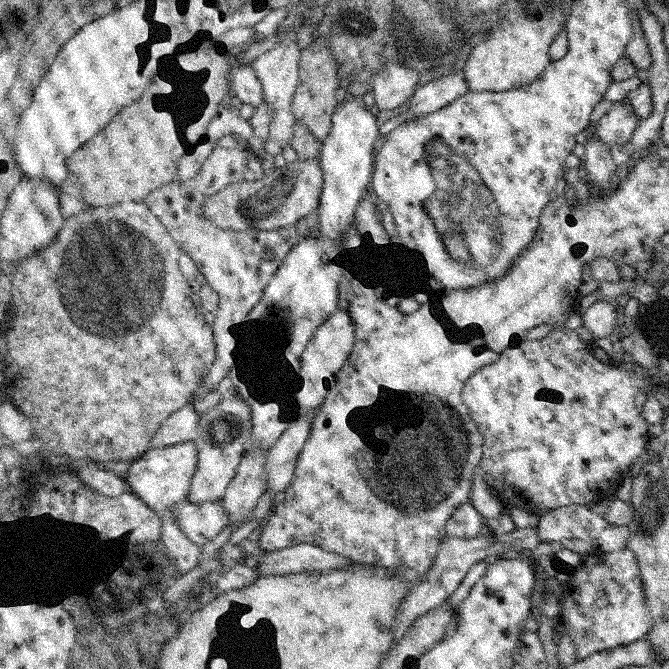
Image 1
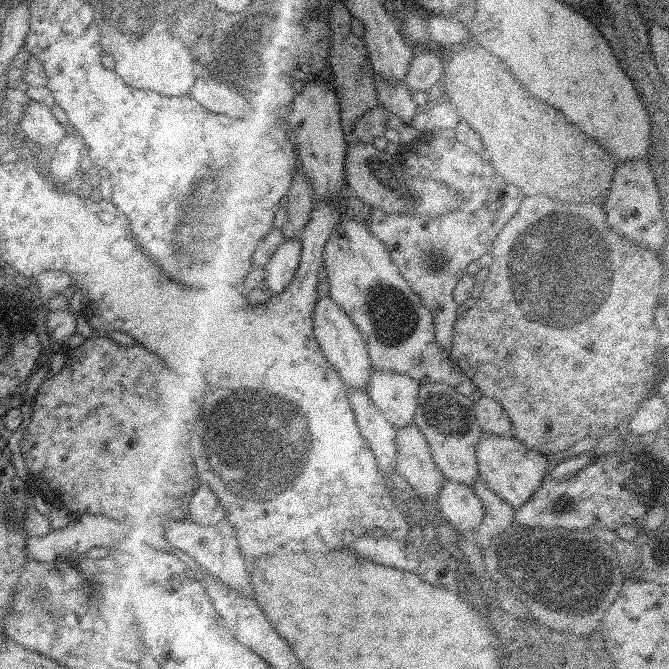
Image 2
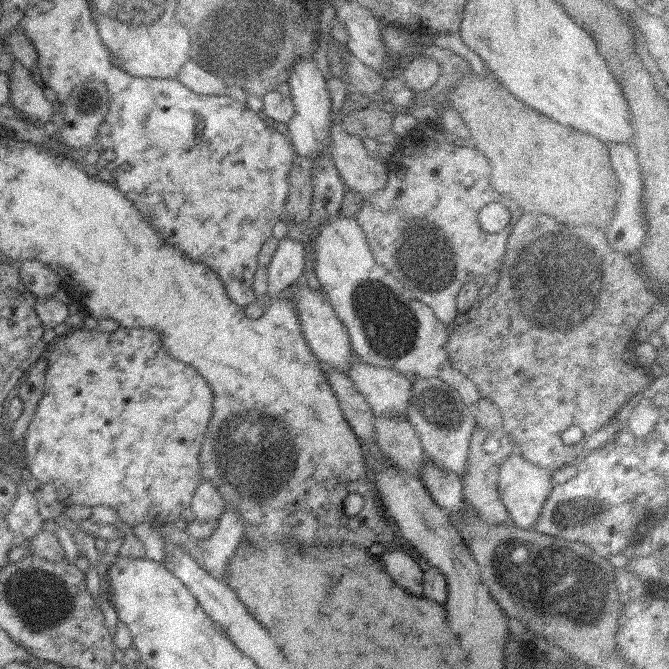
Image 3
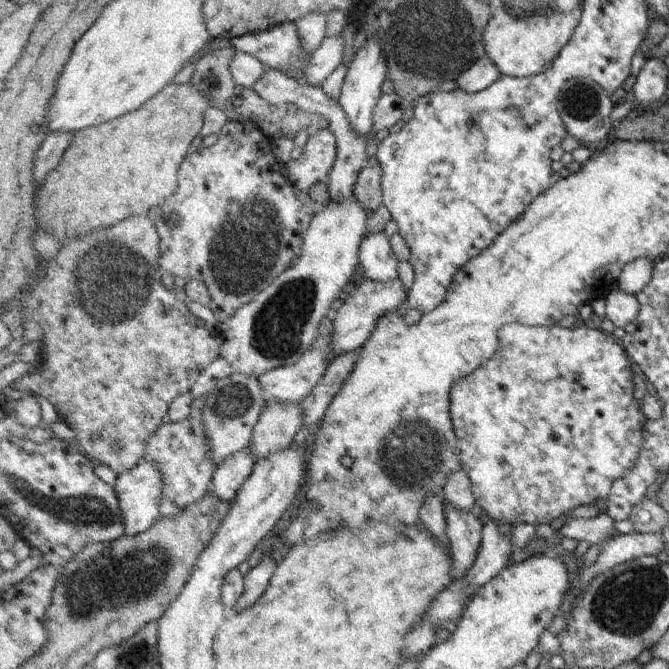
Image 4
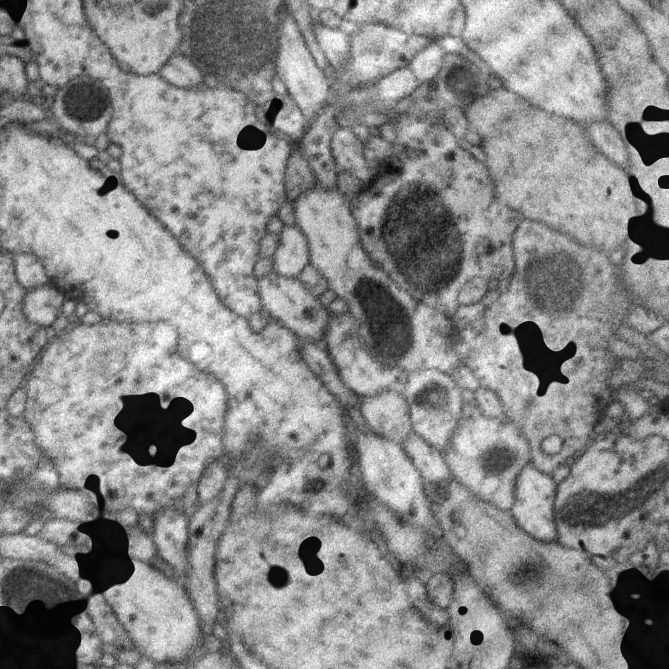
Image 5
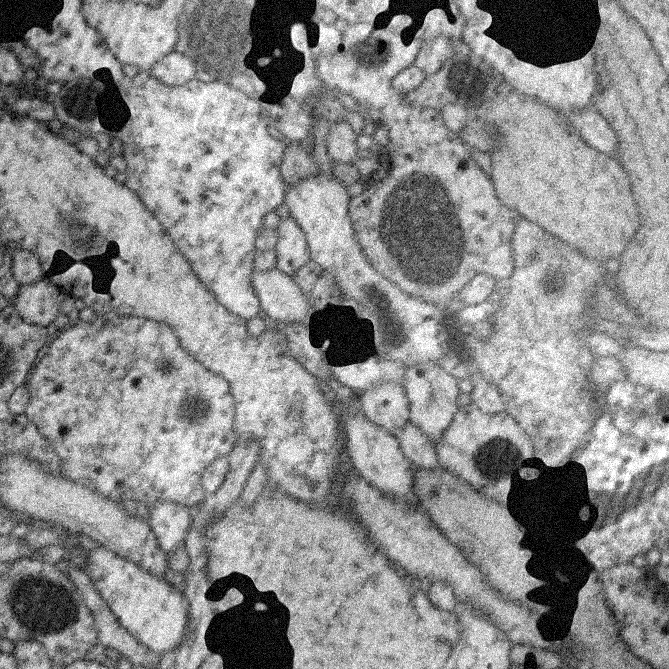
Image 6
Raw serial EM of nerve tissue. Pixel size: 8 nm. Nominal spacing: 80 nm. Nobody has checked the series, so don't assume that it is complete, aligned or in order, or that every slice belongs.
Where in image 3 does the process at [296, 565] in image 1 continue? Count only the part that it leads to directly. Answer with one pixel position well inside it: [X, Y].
[404, 570]

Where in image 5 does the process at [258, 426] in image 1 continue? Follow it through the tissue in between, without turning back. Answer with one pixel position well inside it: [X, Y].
[361, 373]

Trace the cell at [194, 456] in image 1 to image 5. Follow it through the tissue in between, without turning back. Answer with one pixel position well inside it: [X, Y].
[534, 507]

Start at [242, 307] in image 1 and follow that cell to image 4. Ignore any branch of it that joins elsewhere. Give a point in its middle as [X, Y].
[240, 223]

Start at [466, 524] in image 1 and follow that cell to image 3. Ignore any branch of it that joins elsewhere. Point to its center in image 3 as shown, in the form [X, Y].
[208, 504]

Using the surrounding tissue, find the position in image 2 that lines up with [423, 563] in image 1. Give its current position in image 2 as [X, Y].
[247, 554]

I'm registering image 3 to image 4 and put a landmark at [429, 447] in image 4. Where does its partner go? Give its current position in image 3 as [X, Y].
[239, 447]

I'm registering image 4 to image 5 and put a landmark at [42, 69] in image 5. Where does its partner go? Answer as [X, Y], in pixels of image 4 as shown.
[626, 69]

